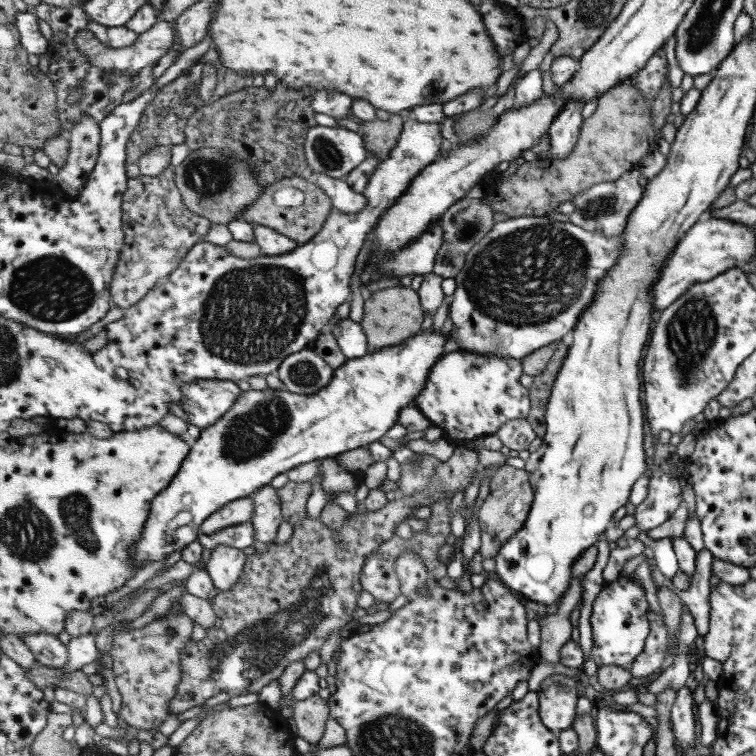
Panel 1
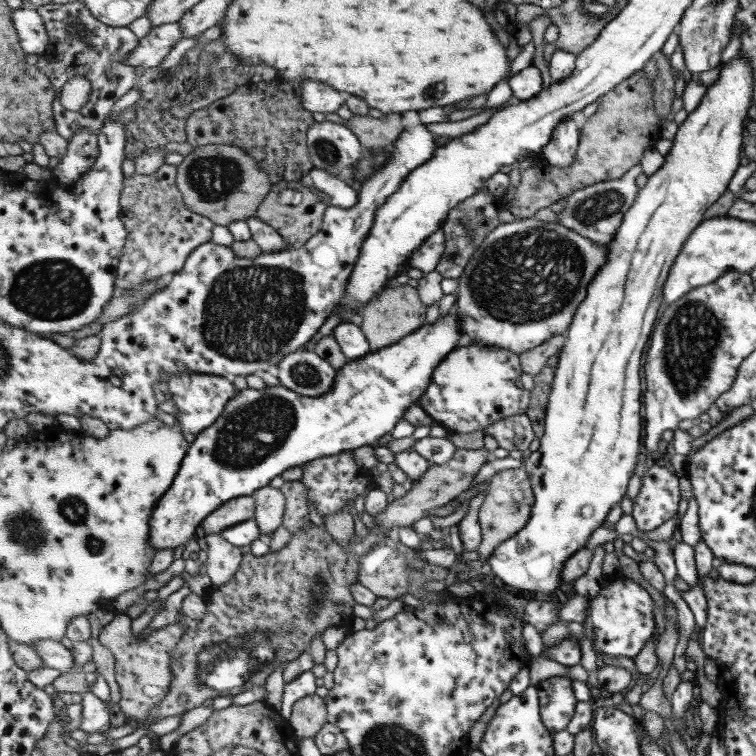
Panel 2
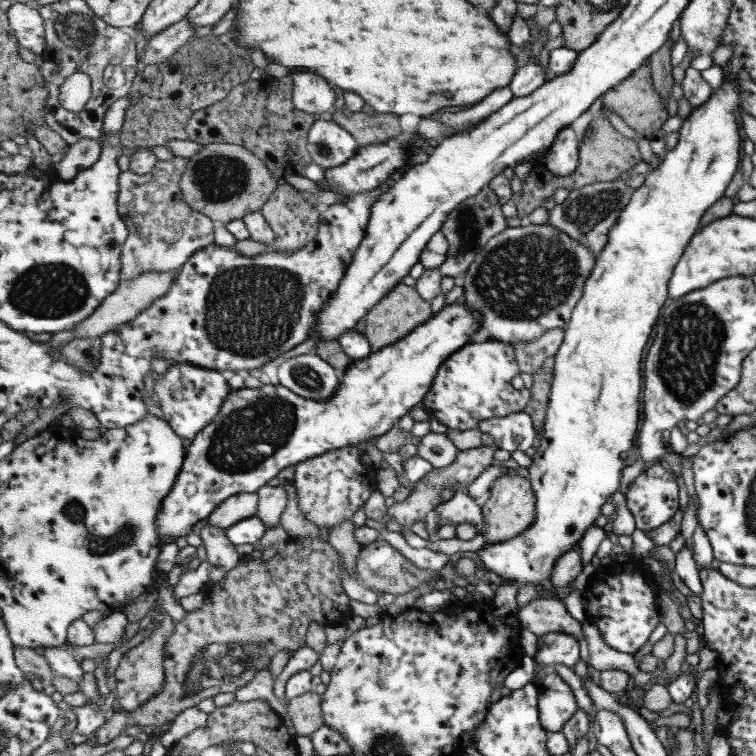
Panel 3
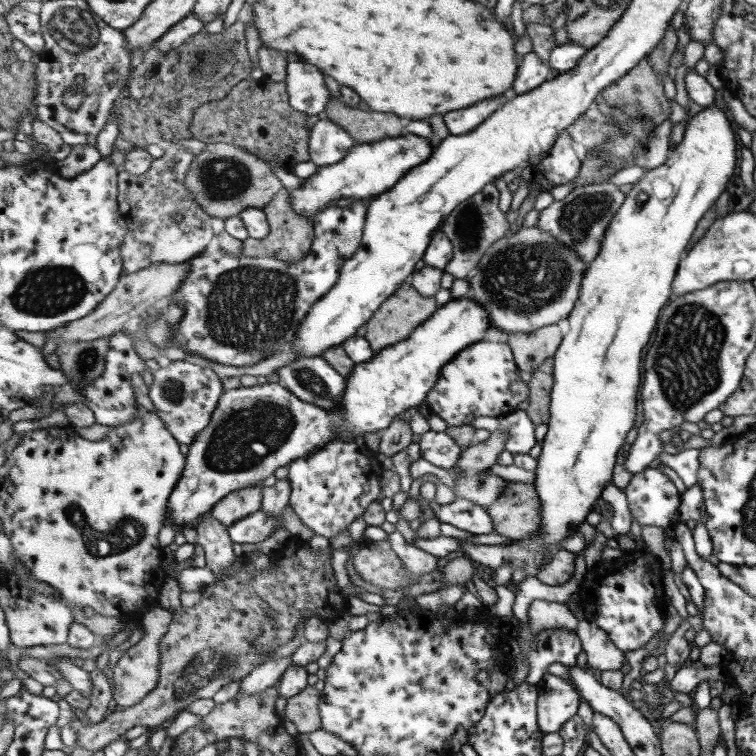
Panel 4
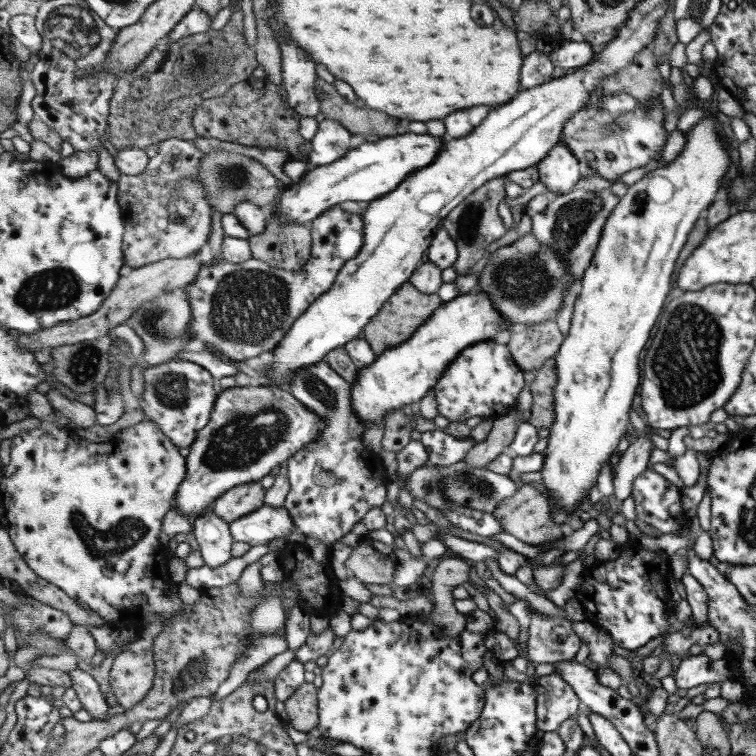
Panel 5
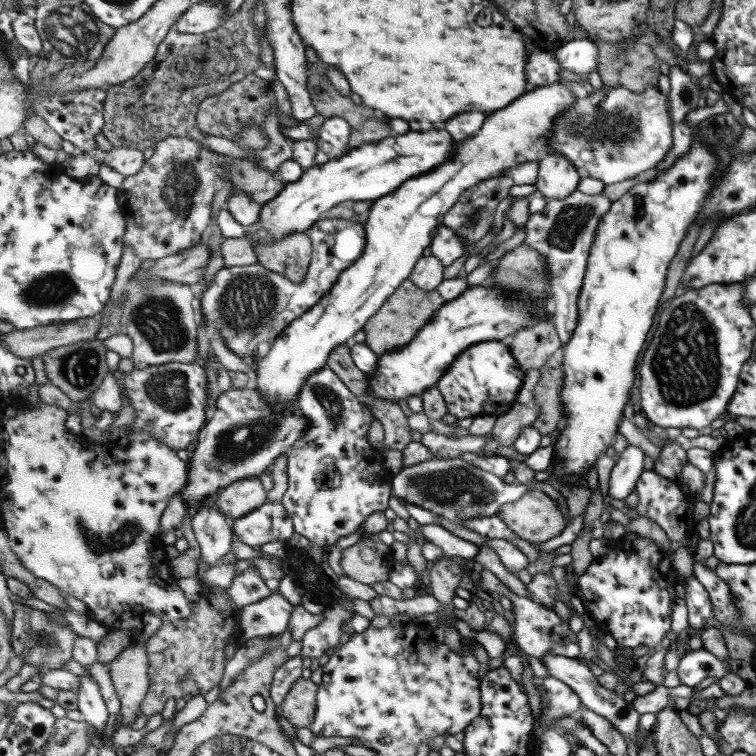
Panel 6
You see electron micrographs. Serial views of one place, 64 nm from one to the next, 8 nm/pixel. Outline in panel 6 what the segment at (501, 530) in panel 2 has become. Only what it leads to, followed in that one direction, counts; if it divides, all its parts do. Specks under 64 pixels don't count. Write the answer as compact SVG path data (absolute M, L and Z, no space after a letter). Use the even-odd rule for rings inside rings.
M529 489L517 502L505 503L500 517L517 536L533 544L559 536L567 526L557 502L538 489Z

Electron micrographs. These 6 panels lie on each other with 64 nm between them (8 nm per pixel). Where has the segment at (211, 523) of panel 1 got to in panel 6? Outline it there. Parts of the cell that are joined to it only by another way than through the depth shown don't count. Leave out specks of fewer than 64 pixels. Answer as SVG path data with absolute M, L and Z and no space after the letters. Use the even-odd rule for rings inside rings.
M259 476L239 480L224 488L218 495L216 507L233 520L243 518L246 514L257 510L269 500L268 491L263 488Z

